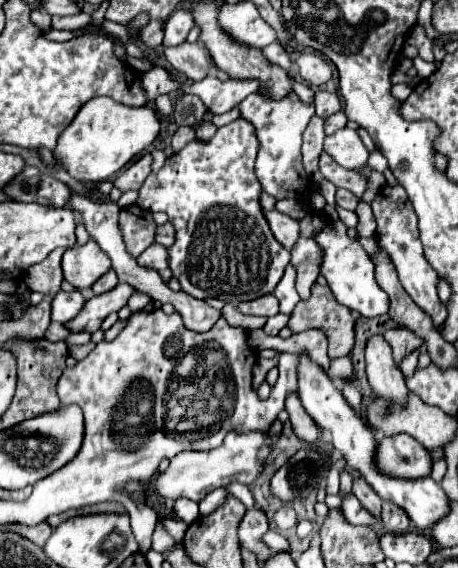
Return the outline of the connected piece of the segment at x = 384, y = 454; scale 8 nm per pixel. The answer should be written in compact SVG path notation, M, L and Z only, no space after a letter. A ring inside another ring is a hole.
M408 434L384 436L376 444L374 464L378 472L404 480L418 480L432 472L428 450Z

